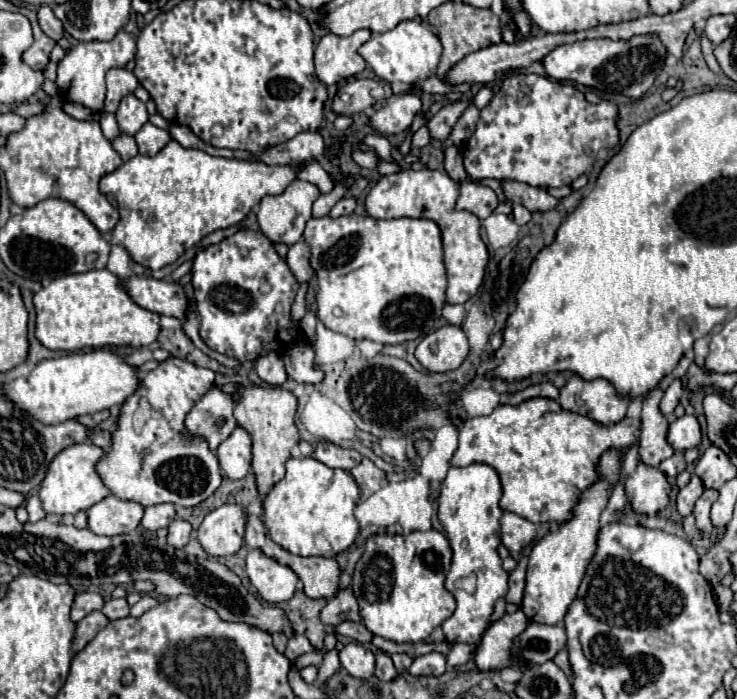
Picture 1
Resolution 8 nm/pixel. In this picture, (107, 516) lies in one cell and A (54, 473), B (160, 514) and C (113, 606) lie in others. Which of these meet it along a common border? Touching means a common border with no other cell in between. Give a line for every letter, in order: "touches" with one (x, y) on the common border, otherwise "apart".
A: touches (98, 501)
B: touches (141, 518)
C: apart

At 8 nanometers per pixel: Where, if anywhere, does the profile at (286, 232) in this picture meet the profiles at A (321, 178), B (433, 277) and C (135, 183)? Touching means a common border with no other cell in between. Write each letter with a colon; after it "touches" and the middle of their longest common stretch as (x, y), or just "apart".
A: touches (311, 183)
B: touches (304, 227)
C: touches (274, 195)

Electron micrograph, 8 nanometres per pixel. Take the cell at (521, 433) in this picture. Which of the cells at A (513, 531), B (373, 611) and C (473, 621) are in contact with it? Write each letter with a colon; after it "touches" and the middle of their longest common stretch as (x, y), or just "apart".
A: touches (520, 515)
B: apart
C: touches (493, 469)

